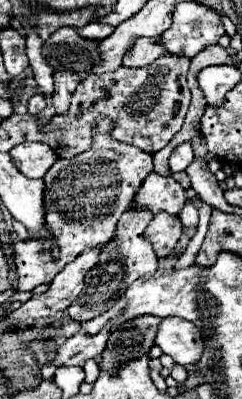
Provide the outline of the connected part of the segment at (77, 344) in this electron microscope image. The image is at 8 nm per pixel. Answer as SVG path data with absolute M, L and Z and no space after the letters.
M82 329L66 339L54 357L54 365L56 367L84 367L84 363L88 359L96 359L102 353L102 347L106 347L106 339L108 339L110 331L100 331L94 337L88 337L86 333L82 333Z

